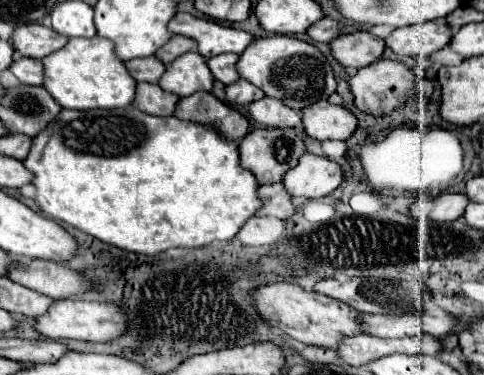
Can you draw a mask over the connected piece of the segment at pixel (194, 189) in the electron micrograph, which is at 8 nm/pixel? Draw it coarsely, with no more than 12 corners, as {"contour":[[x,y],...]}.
{"contour":[[71,112],[23,160],[39,208],[127,252],[233,240],[237,142]]}

